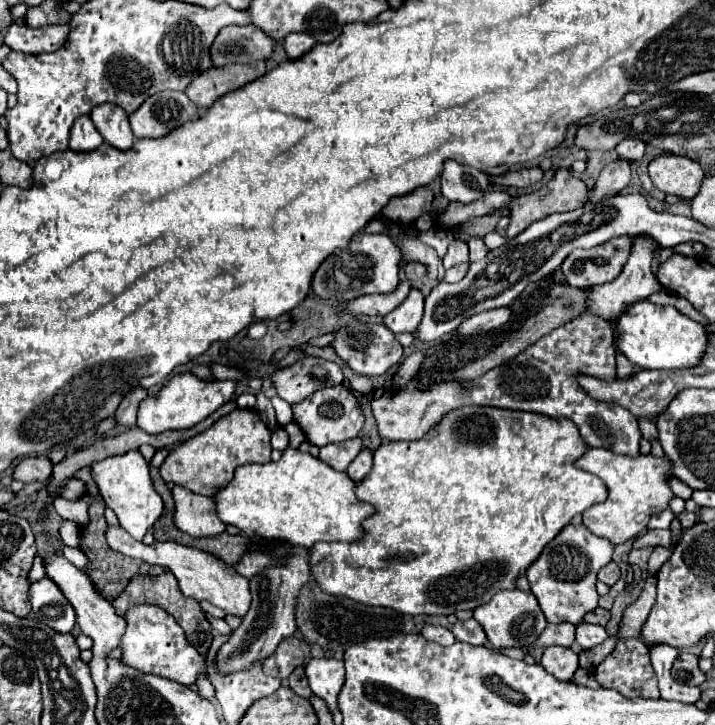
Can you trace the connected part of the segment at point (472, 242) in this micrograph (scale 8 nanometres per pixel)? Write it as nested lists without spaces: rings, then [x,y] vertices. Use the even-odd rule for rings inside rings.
[[[481,237],[469,239],[469,259],[485,259],[487,257],[487,245],[483,243]]]

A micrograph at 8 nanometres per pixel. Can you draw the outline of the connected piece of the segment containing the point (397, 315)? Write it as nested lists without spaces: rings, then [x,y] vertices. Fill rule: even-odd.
[[[411,289],[407,299],[395,307],[395,311],[387,313],[383,317],[383,323],[393,331],[393,333],[413,333],[421,321],[423,315],[423,293],[419,289]]]

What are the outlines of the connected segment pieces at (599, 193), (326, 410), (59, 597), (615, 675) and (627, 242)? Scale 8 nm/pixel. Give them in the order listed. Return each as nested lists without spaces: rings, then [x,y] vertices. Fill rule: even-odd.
[[[619,159],[617,163],[607,165],[601,171],[595,187],[591,189],[591,195],[587,195],[587,201],[593,203],[593,201],[601,201],[605,197],[613,197],[613,195],[621,193],[621,189],[625,189],[629,185],[629,179],[631,179],[629,161]]]
[[[345,385],[323,387],[323,391],[315,391],[309,395],[309,399],[303,399],[303,403],[295,403],[291,407],[293,407],[293,421],[303,429],[307,441],[317,447],[353,439],[359,435],[363,427],[363,413],[359,409],[359,401]]]
[[[43,577],[41,581],[31,583],[29,587],[29,603],[33,605],[33,613],[39,621],[49,625],[51,629],[59,633],[71,633],[77,615],[71,607],[71,603],[65,599],[61,589],[49,579]]]
[[[627,639],[619,641],[597,667],[595,667],[595,679],[603,689],[617,689],[625,697],[645,697],[645,699],[659,699],[659,687],[657,677],[649,661],[647,645],[641,639]]]
[[[617,237],[593,249],[573,251],[561,263],[559,271],[563,271],[565,281],[569,285],[589,289],[613,281],[621,273],[629,257],[629,251],[631,251],[631,239]]]

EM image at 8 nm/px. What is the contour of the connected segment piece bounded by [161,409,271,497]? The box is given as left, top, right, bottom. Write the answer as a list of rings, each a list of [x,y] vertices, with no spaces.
[[[233,409],[215,421],[207,431],[177,445],[161,465],[161,477],[169,485],[181,485],[193,493],[217,495],[225,487],[239,465],[271,461],[271,431],[253,409]]]

